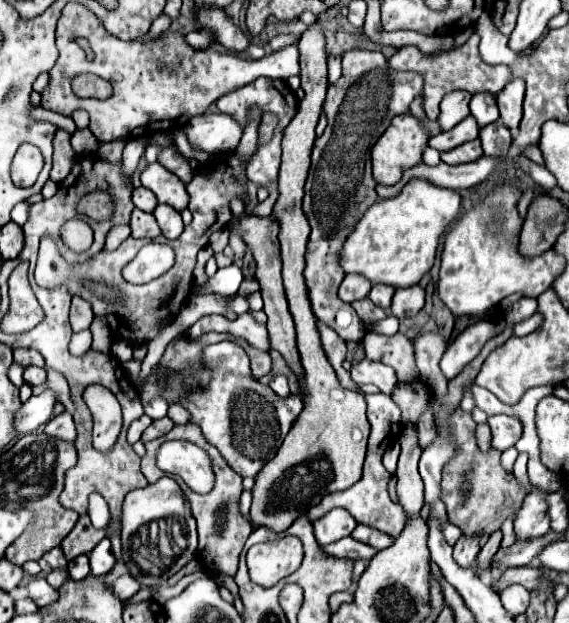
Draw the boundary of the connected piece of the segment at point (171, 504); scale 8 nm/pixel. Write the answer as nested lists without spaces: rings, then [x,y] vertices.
[[[163,476],[159,478],[157,482],[153,484],[147,484],[145,488],[137,488],[137,490],[131,490],[127,496],[125,496],[125,502],[123,502],[123,528],[121,528],[121,542],[123,542],[123,560],[127,564],[127,568],[135,574],[135,578],[143,580],[143,570],[139,568],[139,564],[135,562],[133,558],[133,550],[137,550],[139,546],[135,542],[139,542],[139,530],[141,526],[147,526],[149,522],[153,520],[159,520],[159,518],[169,518],[169,516],[181,516],[185,518],[187,528],[185,528],[185,538],[187,538],[187,547],[183,553],[176,558],[173,563],[173,567],[170,567],[166,572],[166,575],[171,576],[178,572],[183,566],[185,566],[192,559],[197,557],[198,548],[198,534],[195,518],[191,514],[191,506],[189,506],[189,500],[187,496],[183,494],[183,490],[179,488],[179,484],[169,478],[169,476]]]

